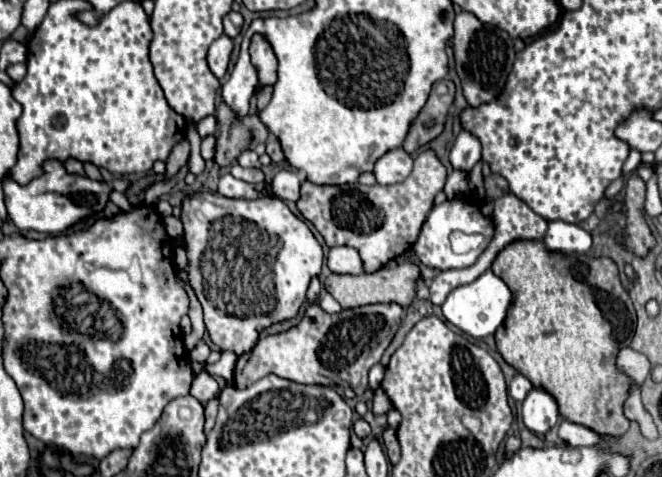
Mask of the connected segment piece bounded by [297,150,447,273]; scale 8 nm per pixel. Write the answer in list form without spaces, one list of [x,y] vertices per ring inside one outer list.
[[[425,150],[415,158],[413,172],[401,184],[315,186],[305,180],[301,184],[301,198],[297,200],[297,208],[303,218],[317,228],[329,248],[355,248],[361,254],[365,272],[374,273],[413,246],[431,210],[435,194],[443,190],[445,178],[445,166],[439,162],[433,150]]]

